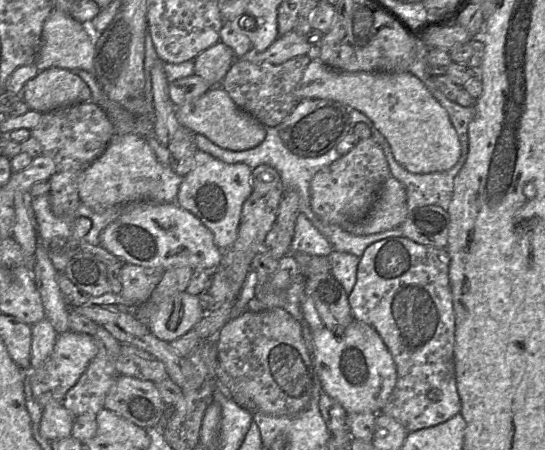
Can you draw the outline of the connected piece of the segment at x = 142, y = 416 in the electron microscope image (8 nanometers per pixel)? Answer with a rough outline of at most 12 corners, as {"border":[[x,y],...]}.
{"border":[[119,375],[104,407],[143,428],[166,423],[156,384]]}

